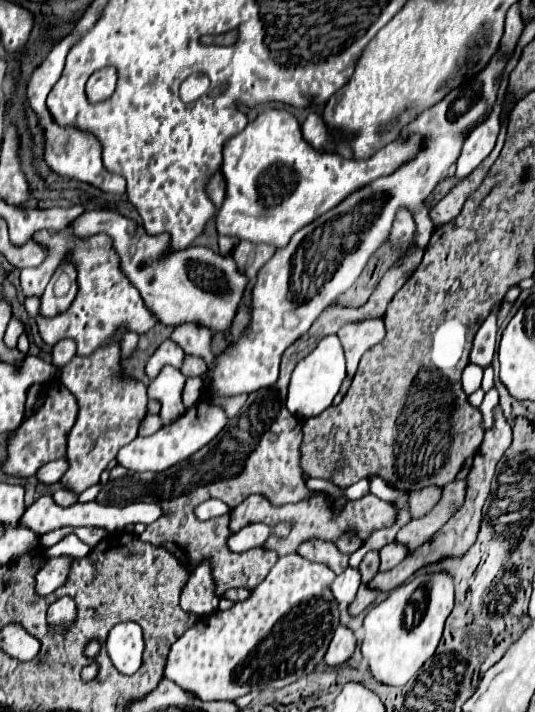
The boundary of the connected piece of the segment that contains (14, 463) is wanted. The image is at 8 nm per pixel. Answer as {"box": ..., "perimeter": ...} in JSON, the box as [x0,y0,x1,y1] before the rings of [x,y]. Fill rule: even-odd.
{"box":[3,380,77,476],"perimeter":[[[53,380],[49,384],[49,394],[45,404],[29,418],[25,420],[15,436],[9,442],[9,456],[3,464],[3,472],[7,474],[19,474],[19,476],[33,476],[43,464],[59,460],[67,452],[67,434],[73,428],[77,418],[77,402],[75,396],[67,390],[61,388],[61,382]]]}

